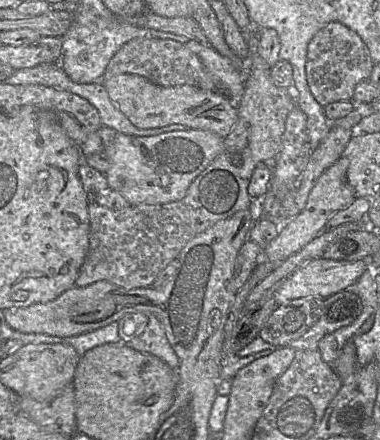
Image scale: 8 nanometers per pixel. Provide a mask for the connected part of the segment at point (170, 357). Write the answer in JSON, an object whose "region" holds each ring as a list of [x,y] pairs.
{"region":[[[148,315],[148,324],[140,336],[122,343],[139,352],[158,357],[174,370],[178,368],[179,359],[167,339],[164,327],[154,315]]]}

